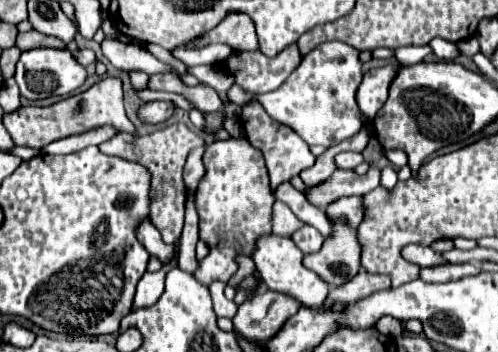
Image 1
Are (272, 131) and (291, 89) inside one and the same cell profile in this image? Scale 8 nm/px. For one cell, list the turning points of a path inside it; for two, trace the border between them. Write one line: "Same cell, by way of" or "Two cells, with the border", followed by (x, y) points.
Two cells, with the border (263, 106), (269, 117), (274, 118), (278, 122), (283, 122), (292, 130), (295, 130)

